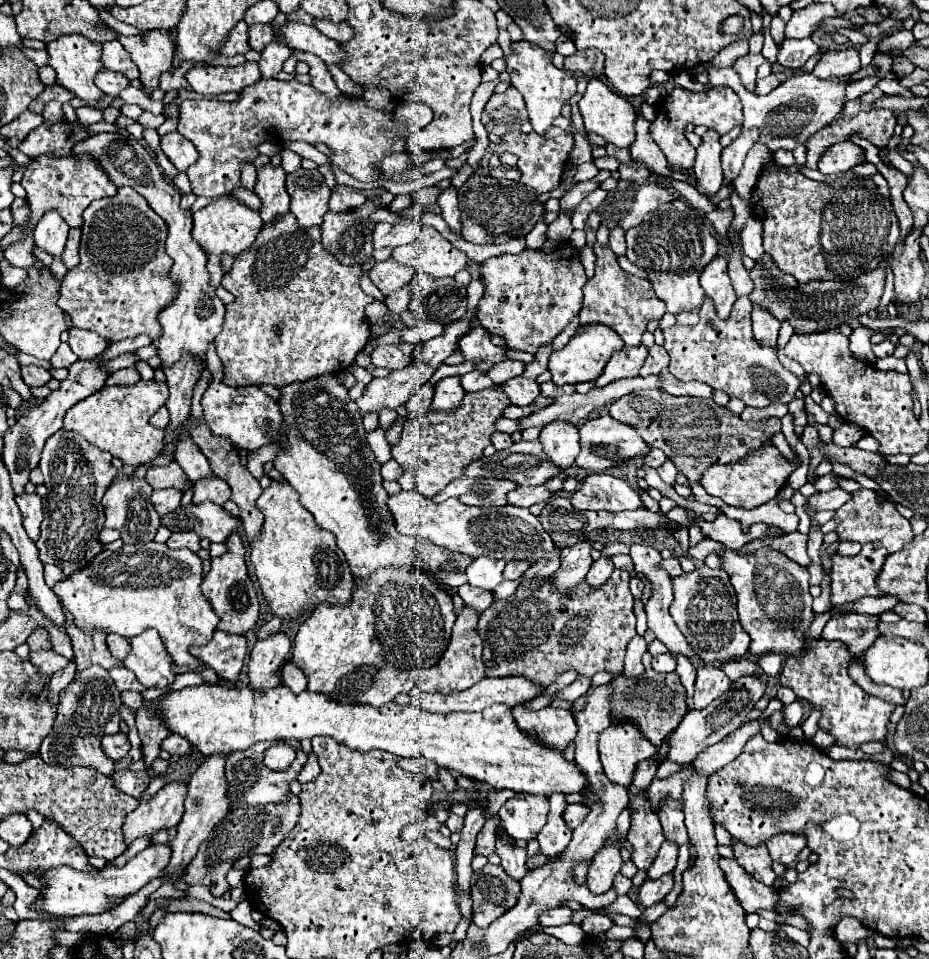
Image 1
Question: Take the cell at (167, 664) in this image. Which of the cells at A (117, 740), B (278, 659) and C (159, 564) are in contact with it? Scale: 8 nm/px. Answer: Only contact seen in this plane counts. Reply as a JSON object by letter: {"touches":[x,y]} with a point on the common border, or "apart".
{"A":"apart","B":"apart","C":{"touches":[162,640]}}

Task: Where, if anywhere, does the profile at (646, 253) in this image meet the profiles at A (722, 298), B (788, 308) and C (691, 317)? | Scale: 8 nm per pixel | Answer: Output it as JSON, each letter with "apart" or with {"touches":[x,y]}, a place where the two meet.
{"A":{"touches":[700,277]},"B":"apart","C":{"touches":[687,310]}}

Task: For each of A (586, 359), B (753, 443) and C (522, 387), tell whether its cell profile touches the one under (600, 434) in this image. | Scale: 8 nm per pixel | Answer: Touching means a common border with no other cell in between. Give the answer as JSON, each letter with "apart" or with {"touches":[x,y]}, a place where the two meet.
{"A":"apart","B":{"touches":[632,424]},"C":"apart"}

